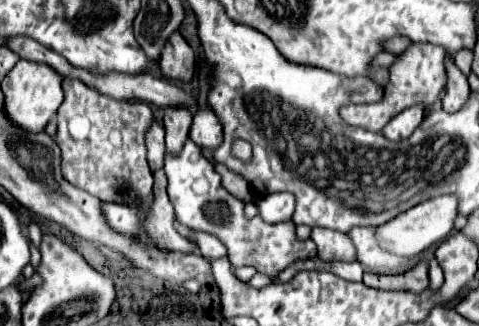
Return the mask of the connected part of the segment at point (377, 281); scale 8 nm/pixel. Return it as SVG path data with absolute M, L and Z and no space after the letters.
M419 262L415 268L411 268L405 274L397 276L381 276L381 274L363 274L363 284L369 288L381 288L381 290L407 290L413 294L421 294L429 286L427 276L427 264Z

